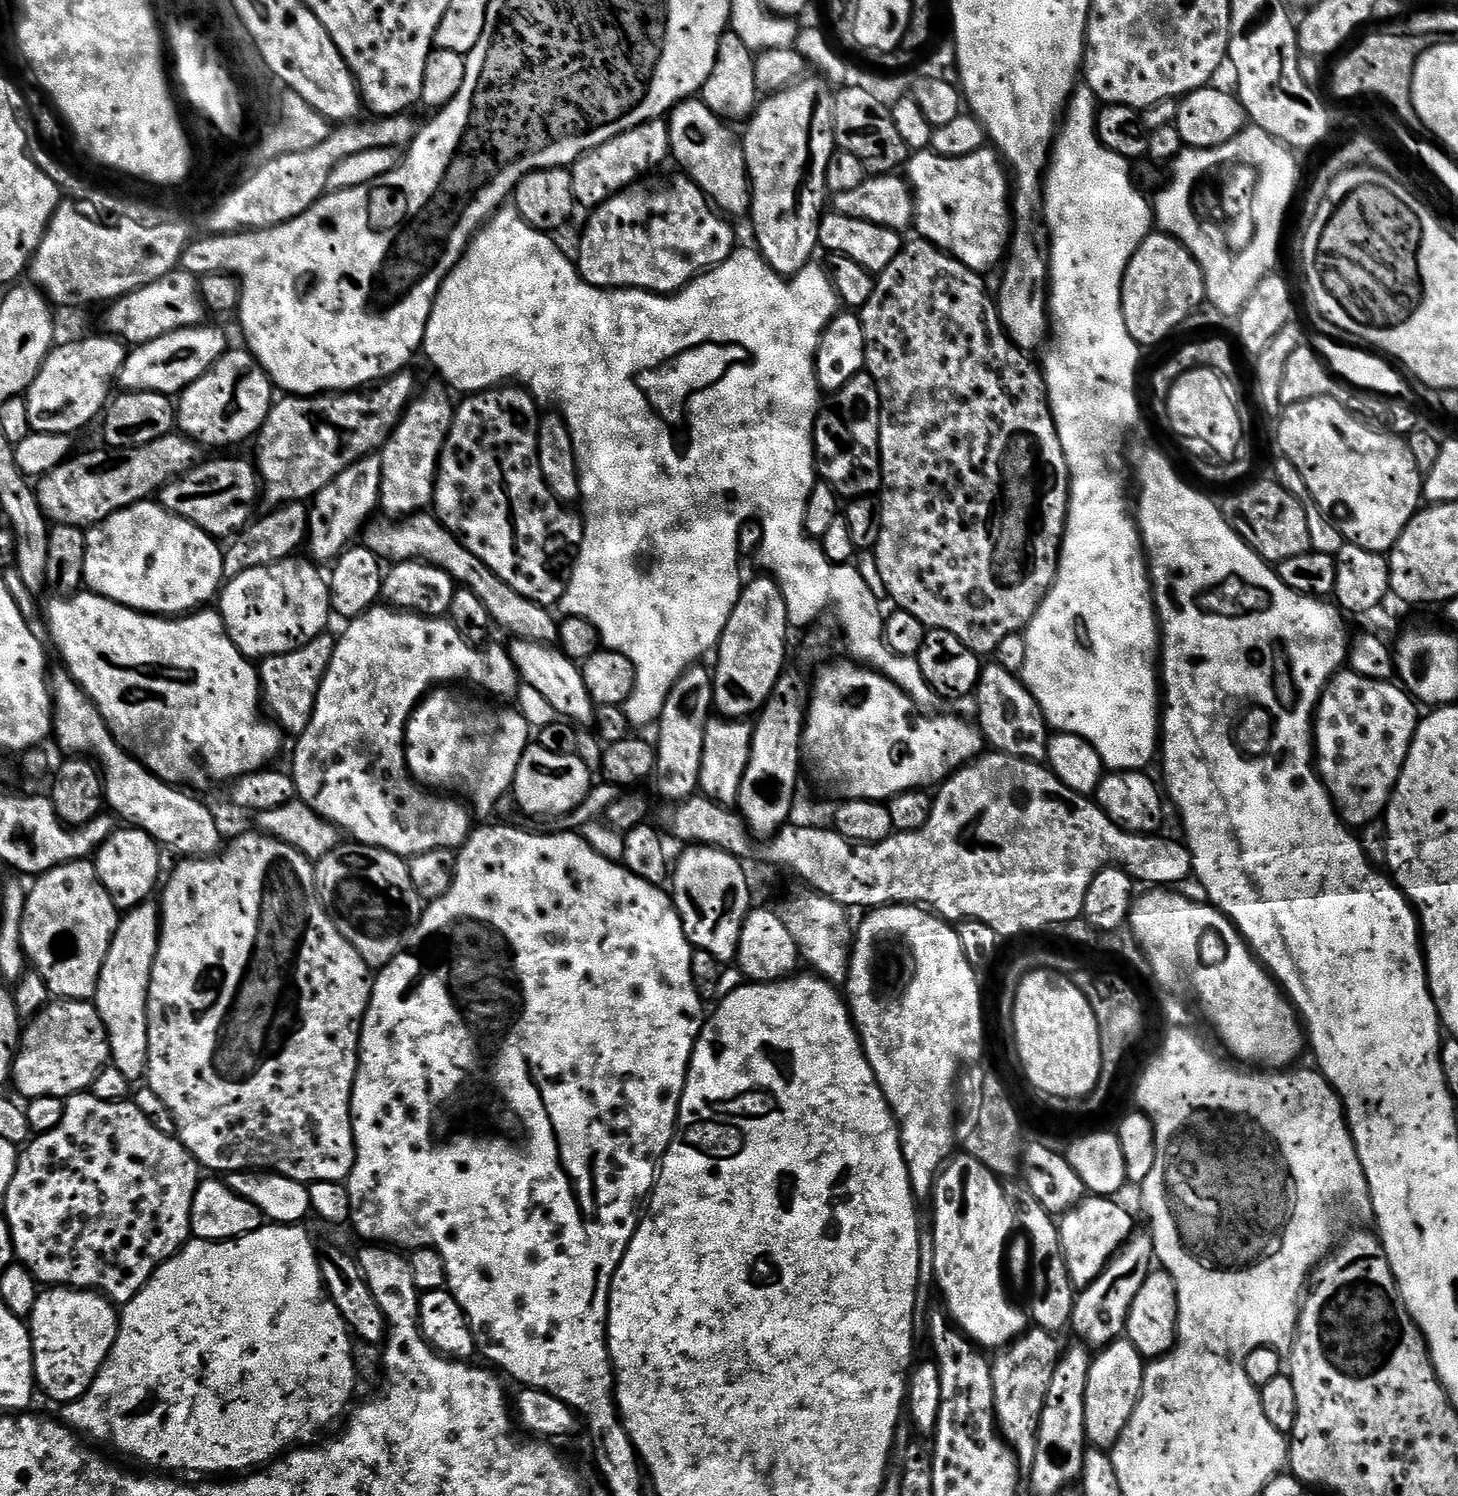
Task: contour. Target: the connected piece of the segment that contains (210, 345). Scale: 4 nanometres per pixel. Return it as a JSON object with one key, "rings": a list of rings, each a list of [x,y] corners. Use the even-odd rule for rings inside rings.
{"rings":[[[208,327],[183,328],[133,347],[120,371],[119,387],[126,392],[165,394],[179,394],[189,388],[198,378],[202,378],[202,374],[209,372],[230,348],[228,336],[222,329]]]}

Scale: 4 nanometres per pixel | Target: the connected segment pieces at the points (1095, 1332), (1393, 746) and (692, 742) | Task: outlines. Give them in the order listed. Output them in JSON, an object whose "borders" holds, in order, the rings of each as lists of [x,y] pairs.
{"borders":[[[[1133,1231],[1132,1236],[1116,1251],[1112,1261],[1104,1267],[1102,1274],[1090,1282],[1088,1288],[1077,1295],[1076,1305],[1072,1311],[1071,1331],[1076,1331],[1075,1339],[1092,1350],[1105,1348],[1113,1341],[1125,1335],[1130,1306],[1134,1306],[1134,1297],[1142,1290],[1142,1282],[1146,1282],[1148,1273],[1153,1271],[1154,1242],[1151,1231]]],[[[1341,670],[1324,688],[1314,717],[1314,759],[1320,781],[1332,795],[1336,812],[1353,830],[1365,828],[1370,822],[1385,815],[1392,791],[1402,774],[1402,766],[1410,754],[1416,725],[1421,713],[1416,713],[1418,704],[1399,683],[1386,680],[1371,680],[1351,670]]],[[[693,666],[686,669],[678,678],[678,682],[670,690],[666,702],[662,706],[662,714],[658,721],[660,737],[655,737],[656,746],[656,771],[654,773],[654,785],[656,792],[664,800],[669,800],[669,805],[675,806],[690,797],[697,795],[700,787],[700,771],[702,770],[702,738],[706,738],[706,726],[714,712],[712,703],[712,677],[704,666]]]]}

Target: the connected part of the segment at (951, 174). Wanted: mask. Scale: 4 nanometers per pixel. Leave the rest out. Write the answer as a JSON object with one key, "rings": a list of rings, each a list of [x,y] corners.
{"rings":[[[985,146],[962,158],[946,158],[931,150],[916,150],[908,157],[906,179],[916,200],[914,228],[923,239],[981,274],[988,274],[996,263],[997,267],[1005,259],[1010,243],[1010,176],[999,152]]]}

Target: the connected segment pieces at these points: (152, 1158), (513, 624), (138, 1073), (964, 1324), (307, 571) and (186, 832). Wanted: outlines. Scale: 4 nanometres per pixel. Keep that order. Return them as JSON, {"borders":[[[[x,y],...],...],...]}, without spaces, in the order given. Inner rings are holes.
{"borders":[[[[91,1091],[78,1092],[64,1100],[62,1122],[54,1126],[54,1130],[39,1133],[29,1139],[26,1147],[19,1153],[14,1170],[14,1178],[10,1178],[10,1190],[6,1190],[6,1202],[2,1206],[3,1219],[10,1226],[10,1234],[14,1238],[16,1259],[34,1274],[36,1283],[41,1286],[59,1286],[61,1288],[82,1288],[99,1292],[108,1297],[113,1304],[123,1306],[130,1303],[146,1286],[150,1277],[161,1268],[175,1252],[180,1251],[192,1236],[192,1207],[194,1194],[202,1179],[202,1169],[198,1161],[189,1154],[186,1146],[182,1146],[176,1136],[162,1134],[150,1123],[150,1118],[138,1110],[135,1102],[119,1100],[106,1102],[93,1096]]],[[[427,511],[403,518],[373,519],[363,529],[362,544],[384,562],[423,560],[425,564],[433,564],[446,570],[446,574],[450,574],[450,578],[455,580],[459,587],[468,588],[477,595],[486,605],[493,625],[497,629],[505,628],[511,633],[511,637],[533,640],[539,644],[555,645],[559,641],[560,626],[557,617],[552,617],[551,607],[530,602],[530,598],[522,598],[518,590],[510,590],[510,586],[506,586],[506,582],[502,582],[502,578],[498,578],[498,574],[494,574],[494,570],[490,570],[490,566],[486,566],[486,562],[478,558],[478,554],[470,554],[464,541],[450,530],[446,530],[435,515]]],[[[145,902],[137,908],[127,909],[121,915],[120,925],[110,942],[110,950],[106,954],[106,962],[102,962],[102,974],[98,978],[94,1003],[102,1018],[104,1028],[108,1031],[110,1046],[110,1062],[130,1082],[140,1082],[148,1074],[148,1051],[150,1050],[150,1034],[148,1033],[148,987],[150,974],[154,970],[154,958],[158,954],[160,941],[160,910],[155,903]]],[[[967,1154],[953,1155],[940,1169],[936,1177],[936,1187],[932,1190],[932,1272],[936,1275],[936,1284],[944,1295],[943,1307],[951,1321],[981,1349],[999,1350],[1011,1344],[1030,1327],[1027,1311],[1016,1312],[1008,1308],[1004,1300],[1004,1288],[1000,1288],[1000,1248],[1004,1248],[1004,1236],[1009,1236],[1017,1227],[1016,1211],[1004,1193],[1003,1183],[978,1158]]],[[[300,559],[246,570],[246,574],[238,574],[238,578],[223,585],[218,596],[218,611],[242,655],[263,658],[293,652],[321,636],[329,627],[328,619],[334,616],[329,581],[311,559]]],[[[60,666],[57,667],[58,670],[56,672],[53,671],[50,676],[50,687],[52,690],[52,736],[54,737],[54,741],[56,740],[56,744],[58,747],[61,748],[62,751],[68,752],[64,753],[67,754],[69,757],[72,758],[91,758],[95,763],[98,765],[100,769],[100,775],[104,777],[104,798],[103,803],[105,805],[108,804],[110,807],[111,815],[119,818],[125,825],[134,827],[134,828],[141,828],[143,832],[146,834],[150,834],[150,838],[154,838],[157,844],[163,846],[165,849],[173,848],[176,852],[181,852],[179,855],[184,858],[199,858],[202,856],[215,856],[217,853],[221,851],[222,848],[222,840],[220,844],[220,828],[216,825],[216,816],[214,813],[211,812],[210,809],[207,808],[206,805],[203,804],[200,800],[195,800],[193,793],[191,791],[185,790],[183,787],[180,786],[173,786],[168,784],[165,780],[160,780],[159,778],[154,775],[152,771],[147,768],[145,764],[140,763],[136,757],[132,756],[130,753],[126,751],[125,748],[122,747],[116,739],[112,737],[112,731],[108,729],[106,726],[106,722],[102,718],[102,714],[98,710],[98,706],[90,699],[87,694],[85,694],[82,689],[80,689],[80,683],[77,682],[76,679],[72,677],[72,675],[68,672],[67,668]]]]}

